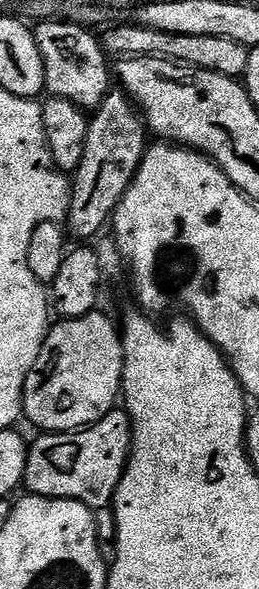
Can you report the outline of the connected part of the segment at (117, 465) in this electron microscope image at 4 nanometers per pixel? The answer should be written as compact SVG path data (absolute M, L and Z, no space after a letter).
M124 409L109 411L99 423L80 431L42 433L26 452L24 487L29 494L49 499L75 499L93 511L98 526L100 553L108 561L116 557L114 544L114 494L126 472L132 446L132 424Z

